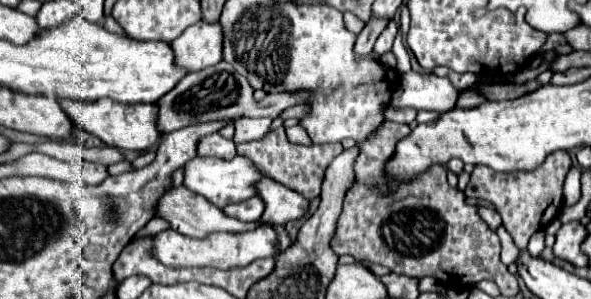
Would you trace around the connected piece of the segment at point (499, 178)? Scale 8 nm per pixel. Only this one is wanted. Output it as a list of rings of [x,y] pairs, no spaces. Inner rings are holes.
[[[555,150],[545,158],[541,166],[537,166],[531,172],[521,172],[521,170],[495,172],[489,166],[475,166],[475,170],[471,172],[471,180],[465,190],[465,196],[495,204],[497,212],[503,218],[503,226],[511,234],[513,242],[519,248],[527,248],[531,234],[535,234],[537,230],[543,230],[561,214],[563,182],[565,182],[565,174],[569,172],[569,166],[571,166],[571,156],[565,150]]]

